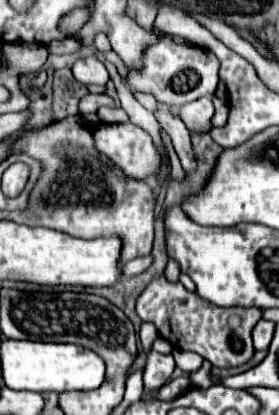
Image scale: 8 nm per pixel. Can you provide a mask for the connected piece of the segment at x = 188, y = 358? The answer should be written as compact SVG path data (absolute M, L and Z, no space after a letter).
M173 351L171 353L175 359L175 365L183 371L183 373L193 373L203 365L203 359L195 353L187 353L187 351Z

